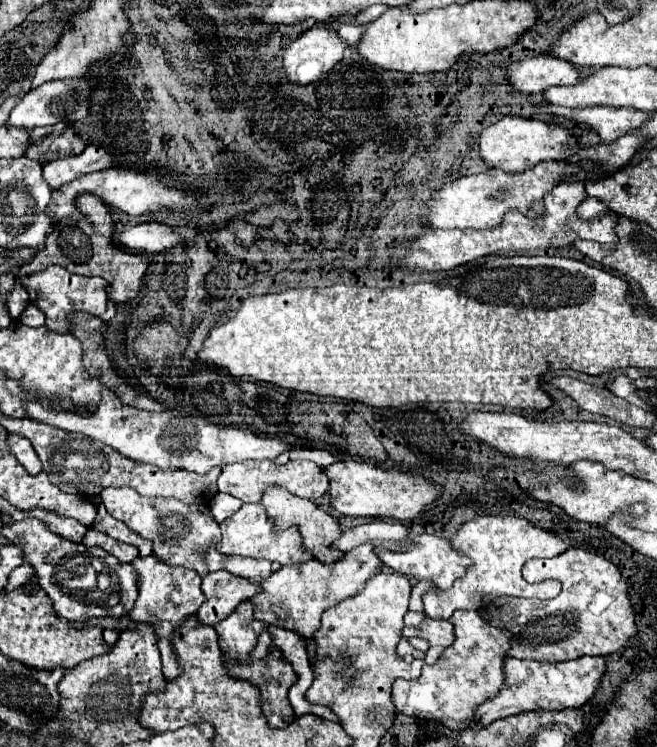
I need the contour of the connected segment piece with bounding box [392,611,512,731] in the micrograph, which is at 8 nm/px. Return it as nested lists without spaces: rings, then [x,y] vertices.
[[[456,611],[450,623],[454,625],[456,645],[446,649],[434,665],[424,665],[418,679],[398,679],[392,687],[392,701],[398,713],[432,719],[452,731],[462,731],[470,729],[468,723],[474,723],[476,707],[500,693],[506,679],[504,659],[510,649],[512,633],[492,627],[478,611]]]

